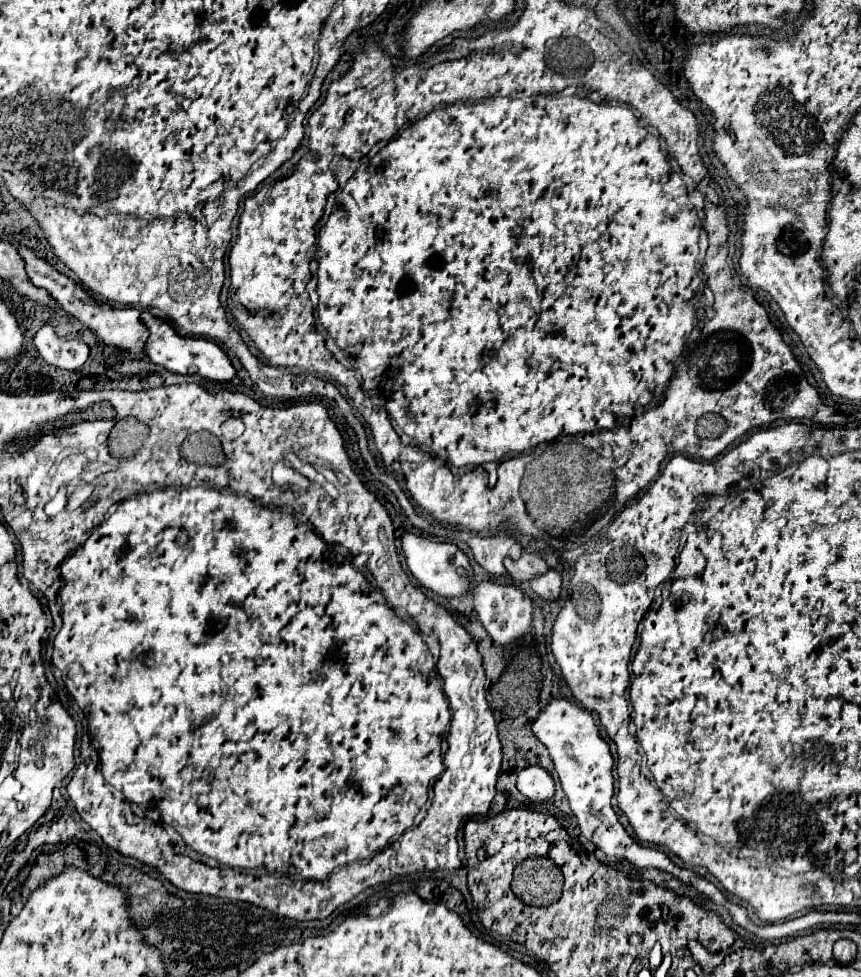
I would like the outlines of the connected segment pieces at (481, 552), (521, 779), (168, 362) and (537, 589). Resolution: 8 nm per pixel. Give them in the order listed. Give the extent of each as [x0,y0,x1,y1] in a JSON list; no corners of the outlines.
[[470,534,522,578],[518,766,554,802],[142,312,236,384],[530,570,562,602]]

